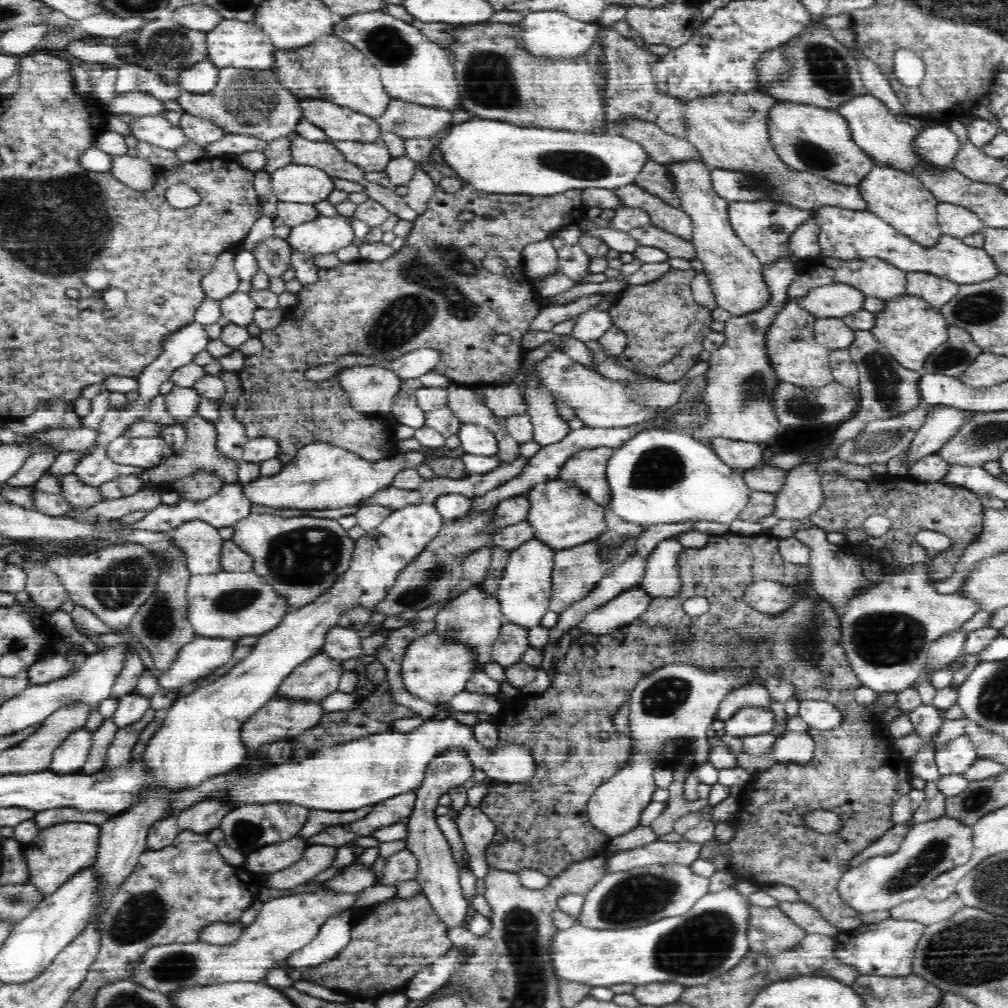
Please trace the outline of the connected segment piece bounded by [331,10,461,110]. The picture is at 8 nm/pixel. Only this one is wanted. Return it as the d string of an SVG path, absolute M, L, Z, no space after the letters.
M380 10L358 11L356 14L337 18L331 34L344 40L347 44L360 50L368 60L375 66L381 75L381 83L386 92L393 99L406 102L415 102L422 106L445 107L446 110L454 110L459 106L458 85L455 84L455 71L451 64L450 52L432 42L422 34L421 30L410 23L406 23L394 16Z

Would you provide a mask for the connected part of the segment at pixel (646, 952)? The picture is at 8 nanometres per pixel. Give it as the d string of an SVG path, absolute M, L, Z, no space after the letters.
M734 888L718 894L703 895L686 914L661 918L639 927L600 928L576 923L568 930L558 930L552 942L552 961L560 981L581 982L588 986L612 986L618 983L645 985L653 982L680 982L686 988L700 986L728 969L734 969L749 954L748 900Z

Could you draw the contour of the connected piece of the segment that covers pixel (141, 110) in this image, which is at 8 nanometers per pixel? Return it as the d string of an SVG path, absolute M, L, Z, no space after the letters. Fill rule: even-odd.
M127 92L126 94L116 95L106 104L108 111L114 115L156 116L166 110L161 100L143 92Z

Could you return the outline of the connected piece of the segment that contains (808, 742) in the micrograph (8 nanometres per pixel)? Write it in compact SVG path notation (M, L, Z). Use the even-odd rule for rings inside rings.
M785 732L774 751L781 763L807 764L813 759L814 741L808 732Z

